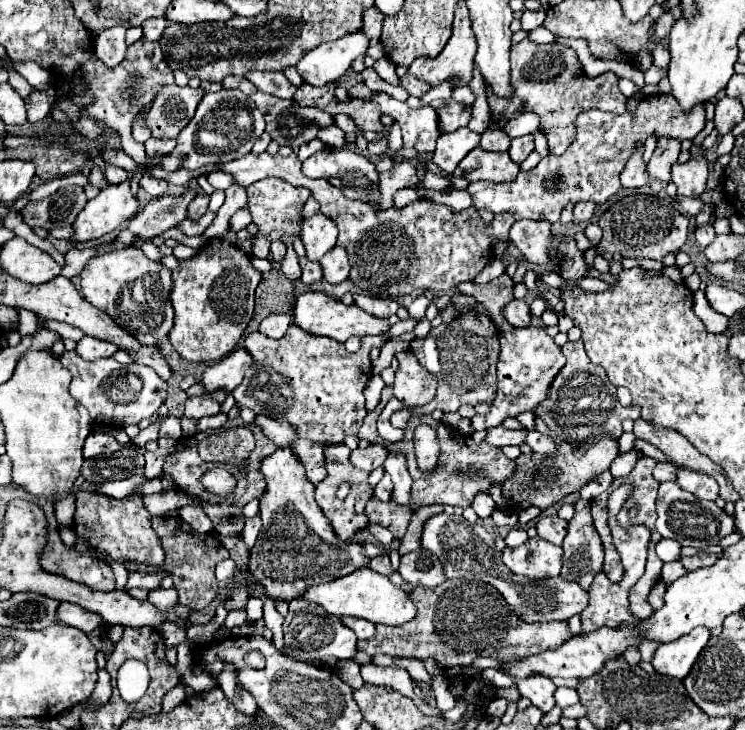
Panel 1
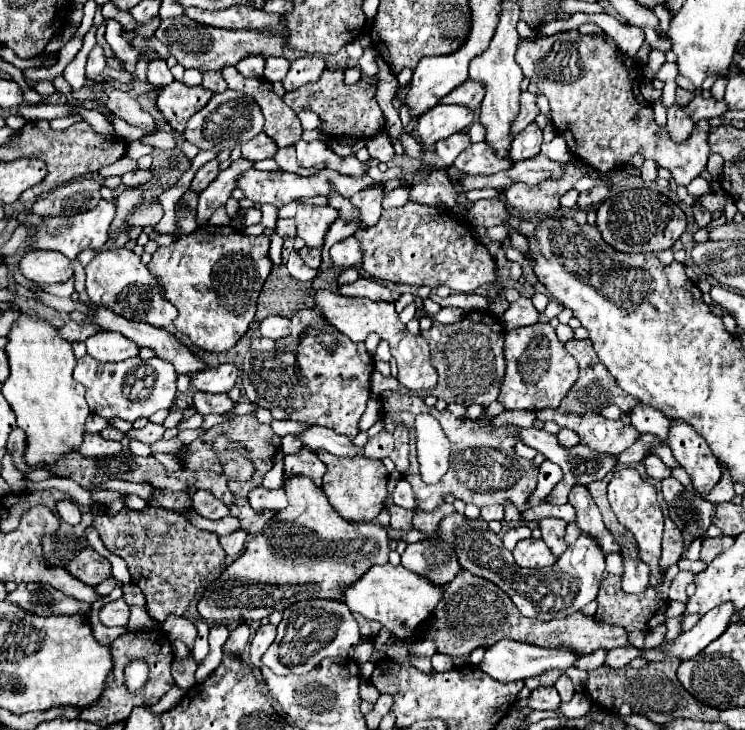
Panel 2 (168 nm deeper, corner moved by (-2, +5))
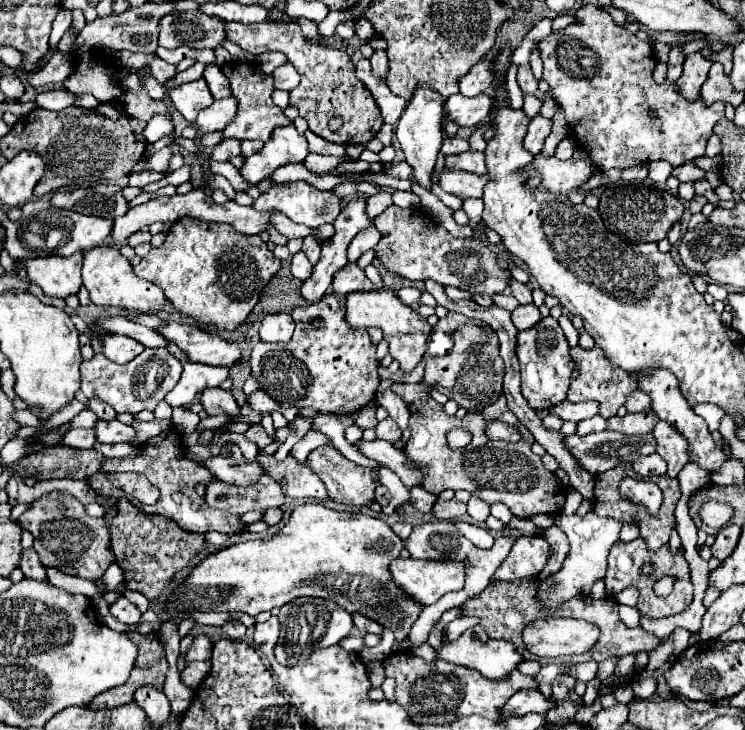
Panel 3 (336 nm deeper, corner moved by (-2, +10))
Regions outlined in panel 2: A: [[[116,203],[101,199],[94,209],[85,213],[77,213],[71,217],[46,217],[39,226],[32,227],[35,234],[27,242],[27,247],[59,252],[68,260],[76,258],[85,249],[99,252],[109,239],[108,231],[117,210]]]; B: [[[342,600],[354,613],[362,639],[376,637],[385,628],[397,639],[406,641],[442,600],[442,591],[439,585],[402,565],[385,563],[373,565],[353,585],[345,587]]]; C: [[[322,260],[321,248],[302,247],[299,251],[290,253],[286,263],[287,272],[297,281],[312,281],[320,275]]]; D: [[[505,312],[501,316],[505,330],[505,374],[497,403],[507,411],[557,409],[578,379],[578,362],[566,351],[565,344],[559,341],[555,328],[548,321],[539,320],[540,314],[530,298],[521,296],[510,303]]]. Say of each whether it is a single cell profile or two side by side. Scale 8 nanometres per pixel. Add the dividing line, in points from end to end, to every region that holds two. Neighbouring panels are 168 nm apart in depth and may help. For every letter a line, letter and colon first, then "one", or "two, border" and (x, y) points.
A: one
B: two, border (355, 615), (358, 614), (376, 620), (382, 627)
C: two, border (297, 251), (300, 258), (306, 264), (318, 270)
D: two, border (539, 321), (511, 328), (505, 332)

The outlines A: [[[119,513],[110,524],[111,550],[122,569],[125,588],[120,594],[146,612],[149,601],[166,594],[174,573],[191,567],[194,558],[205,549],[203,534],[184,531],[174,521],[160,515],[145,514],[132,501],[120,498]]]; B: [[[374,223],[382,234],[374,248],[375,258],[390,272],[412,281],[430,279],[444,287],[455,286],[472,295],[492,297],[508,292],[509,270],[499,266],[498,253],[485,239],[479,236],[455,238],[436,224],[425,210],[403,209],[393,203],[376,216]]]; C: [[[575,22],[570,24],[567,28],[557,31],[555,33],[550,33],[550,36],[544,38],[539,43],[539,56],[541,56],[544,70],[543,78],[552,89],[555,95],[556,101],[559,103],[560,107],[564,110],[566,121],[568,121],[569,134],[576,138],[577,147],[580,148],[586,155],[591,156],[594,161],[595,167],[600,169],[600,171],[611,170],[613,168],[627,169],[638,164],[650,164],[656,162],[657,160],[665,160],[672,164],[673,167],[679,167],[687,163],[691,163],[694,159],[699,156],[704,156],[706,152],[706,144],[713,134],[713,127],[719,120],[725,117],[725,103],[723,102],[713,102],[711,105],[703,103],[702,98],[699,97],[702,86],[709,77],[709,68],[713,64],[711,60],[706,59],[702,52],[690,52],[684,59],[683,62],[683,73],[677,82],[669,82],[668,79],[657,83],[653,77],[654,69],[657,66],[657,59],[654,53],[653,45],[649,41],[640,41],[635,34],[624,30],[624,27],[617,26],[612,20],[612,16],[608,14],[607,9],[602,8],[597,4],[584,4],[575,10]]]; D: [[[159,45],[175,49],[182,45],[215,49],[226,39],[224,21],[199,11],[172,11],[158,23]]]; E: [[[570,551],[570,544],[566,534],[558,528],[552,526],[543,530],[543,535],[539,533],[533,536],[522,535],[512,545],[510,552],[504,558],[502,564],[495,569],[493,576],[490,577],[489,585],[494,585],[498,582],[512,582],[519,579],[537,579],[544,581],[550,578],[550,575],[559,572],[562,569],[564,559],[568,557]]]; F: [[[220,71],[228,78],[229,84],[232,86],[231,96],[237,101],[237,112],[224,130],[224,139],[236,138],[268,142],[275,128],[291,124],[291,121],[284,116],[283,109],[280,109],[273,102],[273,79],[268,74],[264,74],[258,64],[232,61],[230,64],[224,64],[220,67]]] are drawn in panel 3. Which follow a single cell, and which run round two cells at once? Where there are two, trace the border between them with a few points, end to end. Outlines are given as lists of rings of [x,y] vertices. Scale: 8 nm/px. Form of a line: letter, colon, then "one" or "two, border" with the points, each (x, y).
A: two, border (125, 588), (138, 591), (148, 601)
B: one
C: two, border (675, 83), (674, 86), (686, 98), (692, 100), (698, 96)
D: one
E: two, border (543, 535), (549, 547), (549, 556), (537, 574), (537, 578)
F: one

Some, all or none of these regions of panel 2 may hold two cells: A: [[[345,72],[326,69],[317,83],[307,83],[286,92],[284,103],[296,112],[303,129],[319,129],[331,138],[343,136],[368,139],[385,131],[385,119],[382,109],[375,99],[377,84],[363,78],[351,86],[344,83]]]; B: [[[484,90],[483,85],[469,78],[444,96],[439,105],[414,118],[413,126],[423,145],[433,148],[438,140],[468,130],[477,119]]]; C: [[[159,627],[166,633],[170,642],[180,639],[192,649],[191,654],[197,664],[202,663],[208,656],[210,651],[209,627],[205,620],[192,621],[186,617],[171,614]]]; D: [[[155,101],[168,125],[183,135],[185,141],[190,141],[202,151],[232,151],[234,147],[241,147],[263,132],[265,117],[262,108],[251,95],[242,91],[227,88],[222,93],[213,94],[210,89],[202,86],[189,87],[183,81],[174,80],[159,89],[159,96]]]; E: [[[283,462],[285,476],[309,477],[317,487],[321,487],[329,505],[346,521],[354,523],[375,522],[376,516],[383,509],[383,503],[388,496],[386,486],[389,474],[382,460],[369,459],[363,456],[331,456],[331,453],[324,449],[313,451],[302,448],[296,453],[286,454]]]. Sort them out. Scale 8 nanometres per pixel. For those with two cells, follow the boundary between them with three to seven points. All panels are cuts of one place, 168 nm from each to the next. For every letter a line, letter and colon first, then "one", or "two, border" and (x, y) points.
A: two, border (297, 114), (303, 108), (309, 108), (322, 121), (321, 129)
B: two, border (440, 103), (464, 106), (476, 115)
C: two, border (193, 621), (196, 635), (192, 648)
D: two, border (213, 94), (205, 105), (186, 122), (182, 133)
E: two, border (317, 451), (317, 456), (326, 466), (321, 486)

